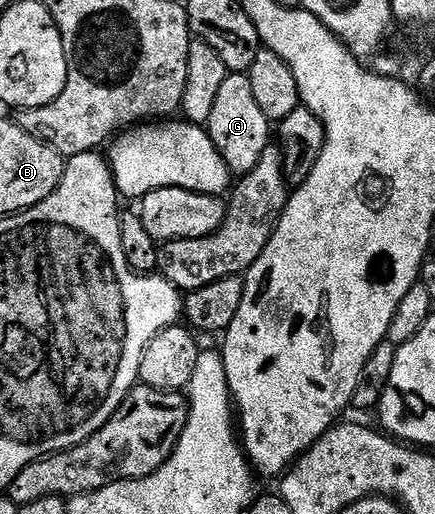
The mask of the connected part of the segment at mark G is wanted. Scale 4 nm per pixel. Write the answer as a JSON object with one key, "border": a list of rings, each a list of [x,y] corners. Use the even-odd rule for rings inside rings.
{"border":[[[227,74],[224,85],[220,85],[220,93],[216,97],[216,105],[212,108],[212,117],[208,124],[210,139],[216,145],[220,157],[228,165],[235,176],[247,175],[260,161],[260,153],[272,143],[272,124],[260,110],[256,97],[252,94],[252,81],[249,74]]]}

